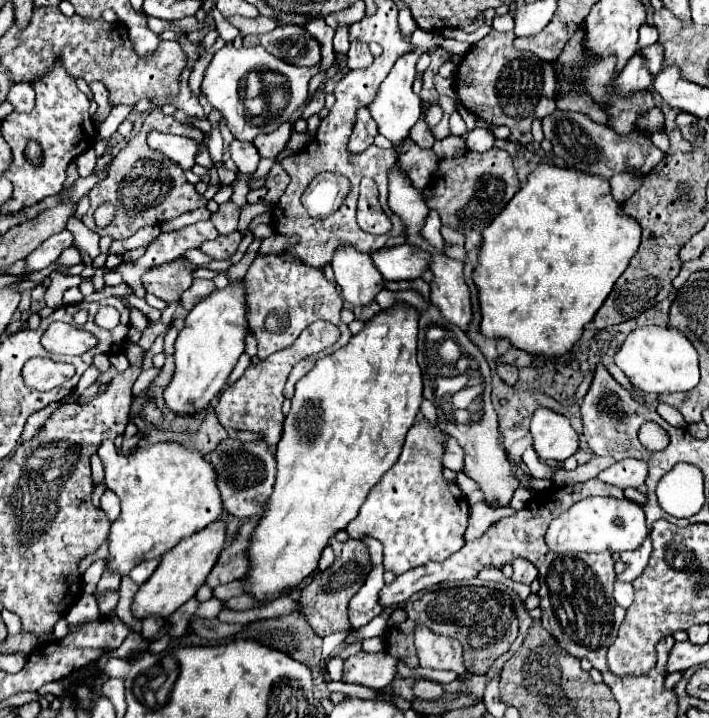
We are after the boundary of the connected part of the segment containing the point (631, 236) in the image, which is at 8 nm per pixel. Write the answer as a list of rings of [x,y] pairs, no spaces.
[[[540,163],[528,175],[528,183],[512,197],[512,201],[506,205],[506,209],[486,227],[486,233],[482,233],[484,239],[482,239],[480,253],[478,253],[478,267],[474,269],[474,283],[478,287],[478,297],[480,297],[480,307],[482,307],[482,323],[480,323],[482,335],[506,337],[512,341],[514,347],[524,349],[532,355],[548,355],[548,357],[562,355],[580,339],[584,325],[588,321],[592,321],[596,311],[602,307],[604,299],[610,295],[618,277],[628,269],[630,259],[640,249],[640,235],[642,235],[642,227],[638,225],[638,221],[632,221],[628,215],[624,215],[624,209],[622,209],[622,205],[618,205],[618,201],[614,201],[614,197],[610,193],[610,183],[606,179],[602,179],[598,175],[590,175],[590,173],[580,173],[578,169]]]

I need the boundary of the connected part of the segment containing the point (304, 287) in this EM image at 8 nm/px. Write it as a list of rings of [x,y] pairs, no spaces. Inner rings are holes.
[[[282,253],[276,255],[264,255],[264,257],[256,257],[254,263],[250,265],[246,277],[246,301],[250,305],[250,313],[248,313],[248,321],[250,321],[250,329],[258,339],[258,359],[264,361],[266,357],[270,357],[272,353],[276,353],[278,349],[288,347],[290,343],[296,341],[296,337],[310,327],[314,321],[330,321],[334,323],[338,329],[342,329],[340,339],[316,353],[310,355],[302,361],[298,361],[286,381],[286,389],[284,395],[290,399],[294,395],[294,385],[314,367],[314,363],[330,353],[334,353],[336,349],[344,347],[348,343],[348,339],[352,337],[348,327],[340,321],[340,311],[342,311],[342,297],[336,291],[336,287],[332,283],[326,281],[324,273],[304,265],[302,261],[298,261],[296,257],[286,257]]]

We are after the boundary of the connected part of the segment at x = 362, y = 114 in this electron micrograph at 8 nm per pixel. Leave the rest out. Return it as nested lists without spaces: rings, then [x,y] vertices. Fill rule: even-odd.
[[[366,107],[358,109],[358,119],[356,119],[356,127],[348,139],[348,151],[352,155],[362,153],[366,147],[370,147],[374,143],[374,137],[378,135],[378,127],[376,121],[372,121],[372,115]]]

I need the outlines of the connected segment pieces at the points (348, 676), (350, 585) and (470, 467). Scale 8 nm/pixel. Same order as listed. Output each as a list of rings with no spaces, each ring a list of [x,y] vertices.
[[[386,649],[380,651],[380,653],[364,653],[364,651],[360,651],[360,653],[356,653],[356,655],[352,655],[352,657],[348,657],[344,661],[344,681],[374,687],[374,689],[384,689],[396,679],[398,663],[400,663],[400,657],[394,657]]]
[[[334,539],[334,555],[334,563],[326,571],[322,571],[322,575],[316,573],[314,579],[300,593],[300,615],[308,621],[308,625],[318,637],[352,629],[348,621],[348,601],[364,585],[366,575],[370,571],[366,547],[356,539],[348,539],[346,543],[338,543]]]
[[[484,393],[484,415],[476,423],[456,423],[450,415],[438,415],[438,419],[444,423],[446,431],[462,445],[464,463],[466,463],[464,465],[464,473],[468,477],[472,477],[480,485],[480,489],[486,495],[484,501],[488,505],[498,505],[498,507],[508,505],[508,501],[512,499],[514,489],[518,487],[518,481],[512,477],[510,459],[506,457],[506,451],[504,451],[504,447],[498,441],[498,419],[496,419],[496,413],[492,409],[490,395]]]

